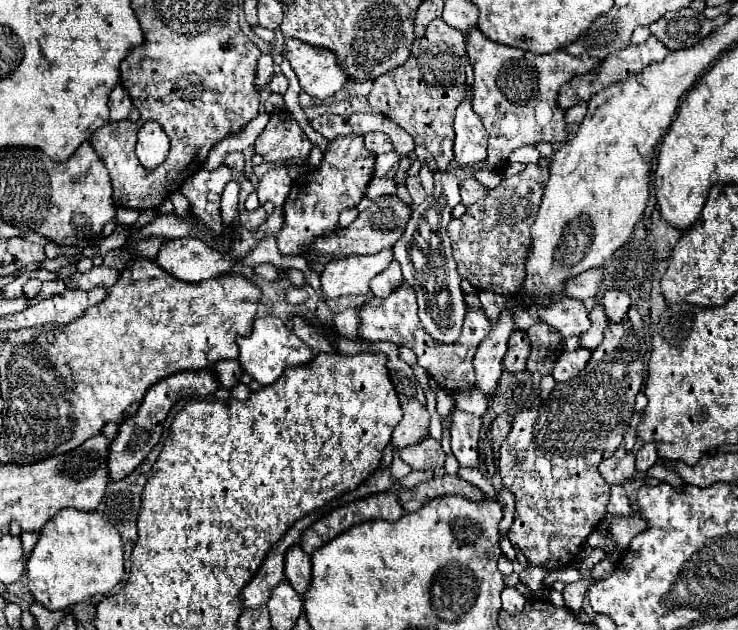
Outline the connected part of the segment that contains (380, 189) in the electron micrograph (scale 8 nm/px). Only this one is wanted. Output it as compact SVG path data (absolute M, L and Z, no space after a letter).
M373 178L371 186L367 186L365 198L379 200L381 196L387 196L387 194L395 194L395 182L393 180L385 180L385 178Z

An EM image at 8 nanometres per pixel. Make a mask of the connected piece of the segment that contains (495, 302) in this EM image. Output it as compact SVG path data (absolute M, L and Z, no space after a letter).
M479 292L479 300L483 304L483 310L485 310L487 318L489 320L497 320L497 316L501 314L501 310L505 308L507 296L495 294L495 292Z

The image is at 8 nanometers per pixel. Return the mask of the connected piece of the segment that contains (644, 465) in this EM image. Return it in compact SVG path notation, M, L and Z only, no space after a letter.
M645 444L635 456L637 456L637 462L635 462L637 472L647 472L659 460L657 458L657 450L655 450L655 444Z

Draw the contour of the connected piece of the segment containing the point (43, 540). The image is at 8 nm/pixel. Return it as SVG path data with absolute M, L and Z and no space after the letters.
M63 508L43 526L39 542L35 544L27 562L31 594L47 610L65 610L95 594L109 594L121 582L123 570L123 540L115 526L111 526L111 522L107 522L99 512L83 512L75 508Z

